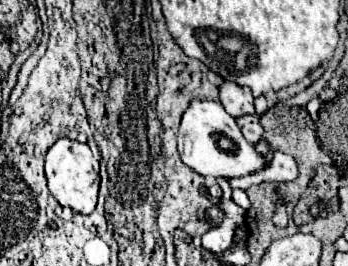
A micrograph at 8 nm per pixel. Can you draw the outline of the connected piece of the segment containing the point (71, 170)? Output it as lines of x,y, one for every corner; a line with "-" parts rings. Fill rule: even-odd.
59,138
45,156
45,176
49,192
61,206
69,206
73,212
79,214
91,214
95,210
99,194
99,160
93,156
87,144

